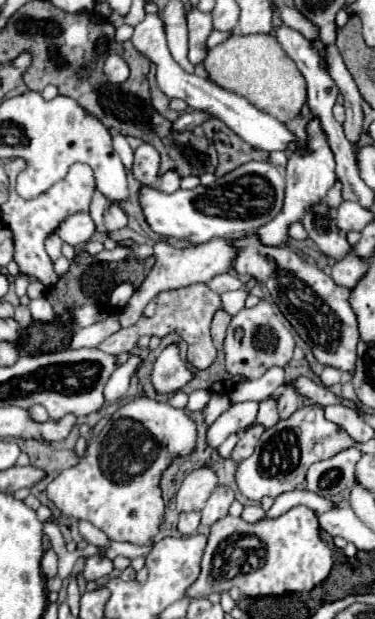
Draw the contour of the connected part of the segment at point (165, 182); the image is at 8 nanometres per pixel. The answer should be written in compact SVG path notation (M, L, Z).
M167 172L167 174L163 174L163 176L159 178L157 188L159 188L161 192L165 192L165 194L171 194L171 192L179 190L179 182L181 182L181 178L179 178L175 172Z

